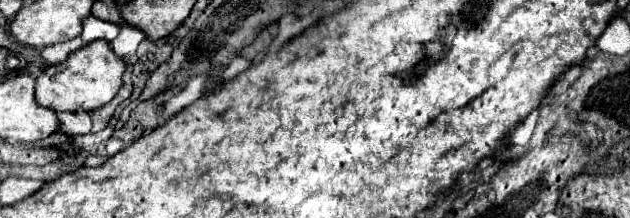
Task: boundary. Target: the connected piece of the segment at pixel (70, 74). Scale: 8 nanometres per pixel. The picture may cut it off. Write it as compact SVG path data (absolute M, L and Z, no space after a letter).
M92 42L72 52L64 62L50 66L42 72L42 76L36 80L36 102L56 112L98 110L118 94L124 72L126 62L120 56L114 56L114 52L110 52L110 42Z

